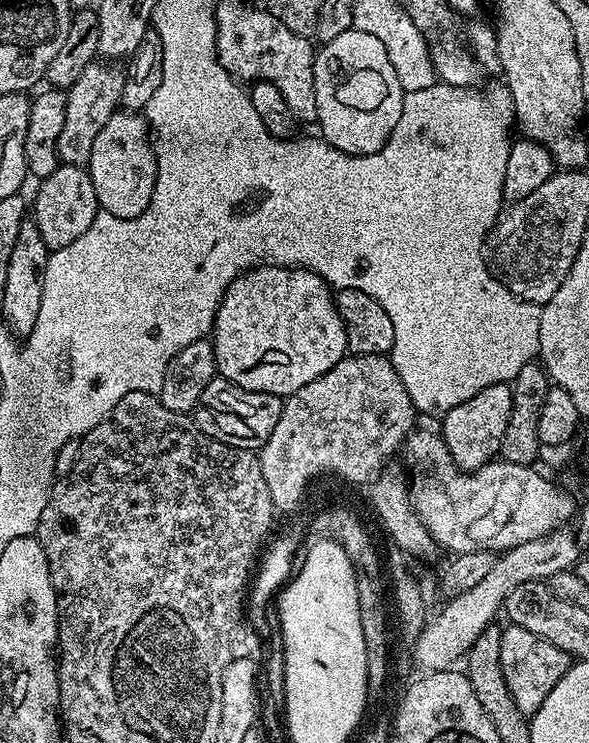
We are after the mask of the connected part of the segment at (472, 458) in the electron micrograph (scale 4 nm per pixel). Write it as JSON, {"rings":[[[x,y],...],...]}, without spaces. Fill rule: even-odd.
{"rings":[[[495,384],[494,386],[486,386],[486,390],[478,390],[478,394],[474,394],[474,398],[466,398],[460,401],[458,406],[454,406],[454,410],[444,413],[442,417],[442,423],[444,423],[442,435],[452,455],[452,461],[459,468],[464,469],[465,472],[473,472],[475,468],[489,464],[500,451],[502,434],[506,434],[506,422],[510,418],[511,409],[511,387],[508,384]]]}

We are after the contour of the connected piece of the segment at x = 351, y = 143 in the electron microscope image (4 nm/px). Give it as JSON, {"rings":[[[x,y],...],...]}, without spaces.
{"rings":[[[353,27],[321,48],[324,49],[315,53],[314,62],[315,123],[320,124],[319,135],[348,156],[382,150],[394,126],[398,126],[398,118],[402,118],[405,94],[394,66],[390,66],[388,48],[374,34],[362,34],[362,30]]]}

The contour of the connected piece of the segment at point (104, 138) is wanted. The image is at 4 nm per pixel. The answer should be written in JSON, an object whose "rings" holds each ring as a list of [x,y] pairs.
{"rings":[[[127,110],[113,112],[110,122],[106,122],[106,126],[98,130],[98,138],[94,138],[94,146],[90,150],[86,167],[94,182],[94,194],[103,211],[123,220],[138,218],[138,214],[142,214],[150,206],[156,189],[156,153],[153,141],[150,139],[150,125],[147,119],[140,112]]]}

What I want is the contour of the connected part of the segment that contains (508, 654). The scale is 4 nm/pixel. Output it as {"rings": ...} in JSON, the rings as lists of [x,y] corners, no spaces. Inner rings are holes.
{"rings":[[[508,626],[505,632],[499,633],[500,637],[500,666],[502,678],[506,680],[506,690],[518,702],[518,710],[531,717],[546,702],[546,694],[558,686],[558,682],[568,672],[570,658],[558,646],[546,642],[546,638],[538,638],[538,634],[530,634],[530,630]]]}

